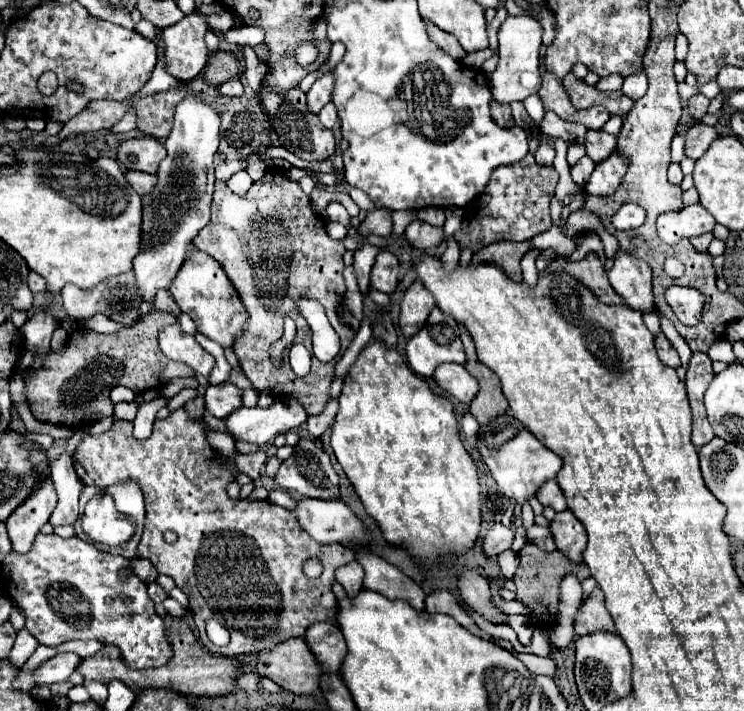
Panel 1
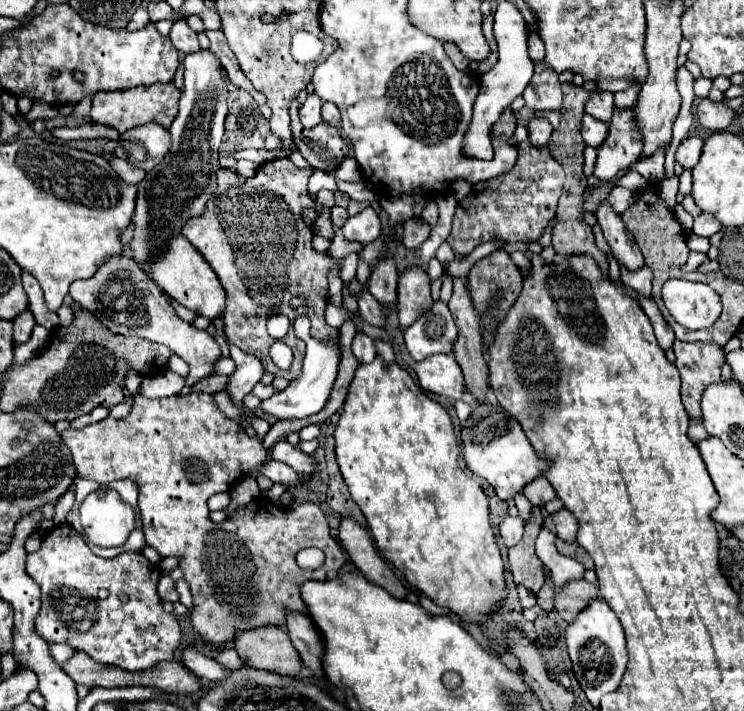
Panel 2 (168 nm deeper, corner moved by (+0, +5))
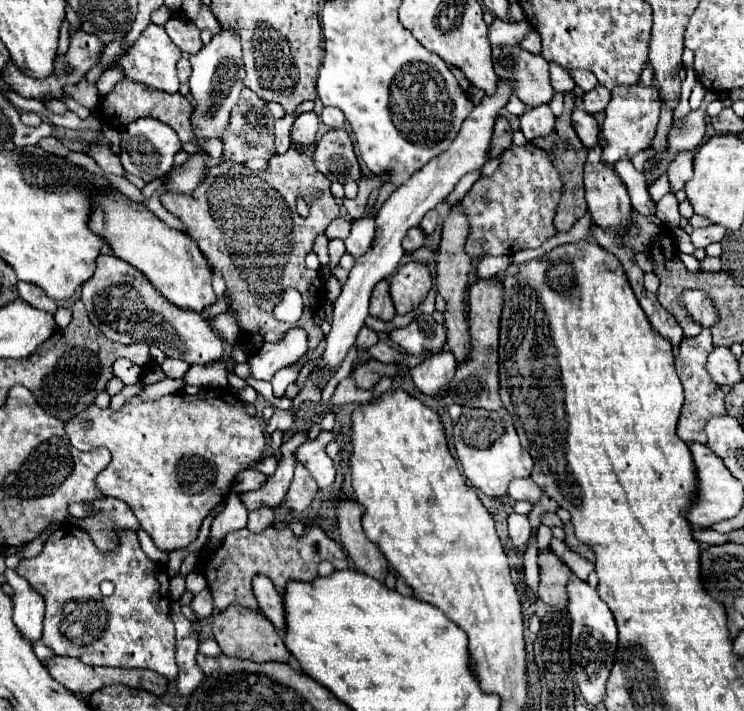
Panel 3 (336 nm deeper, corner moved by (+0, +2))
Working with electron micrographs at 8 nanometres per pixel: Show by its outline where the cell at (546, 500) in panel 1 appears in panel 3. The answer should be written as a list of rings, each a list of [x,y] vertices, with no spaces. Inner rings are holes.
[[[516,479],[508,483],[508,495],[514,501],[532,501],[536,503],[542,495],[542,489],[538,489],[538,485],[532,479]]]

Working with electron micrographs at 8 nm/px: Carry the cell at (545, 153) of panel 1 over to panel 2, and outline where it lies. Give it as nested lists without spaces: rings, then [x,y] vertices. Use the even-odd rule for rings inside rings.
[[[532,118],[528,122],[528,130],[530,130],[530,142],[536,148],[546,148],[548,140],[552,136],[552,126],[546,118]]]

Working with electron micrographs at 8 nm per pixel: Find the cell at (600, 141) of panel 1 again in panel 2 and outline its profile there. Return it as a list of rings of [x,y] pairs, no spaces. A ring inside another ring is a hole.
[[[584,114],[584,118],[582,118],[582,138],[584,138],[584,142],[592,148],[600,148],[602,142],[606,140],[606,136],[608,136],[608,124],[598,122],[596,118]]]

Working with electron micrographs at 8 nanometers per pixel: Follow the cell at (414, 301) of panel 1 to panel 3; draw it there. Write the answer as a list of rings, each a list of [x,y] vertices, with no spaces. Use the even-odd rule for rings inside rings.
[[[406,263],[390,277],[390,297],[396,313],[404,315],[414,309],[432,289],[432,275],[422,263]]]

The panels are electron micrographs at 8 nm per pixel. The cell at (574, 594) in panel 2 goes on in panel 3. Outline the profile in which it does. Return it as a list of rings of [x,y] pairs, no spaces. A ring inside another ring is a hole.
[[[550,549],[538,553],[538,567],[540,599],[550,607],[566,607],[566,581],[572,577],[572,571]]]

